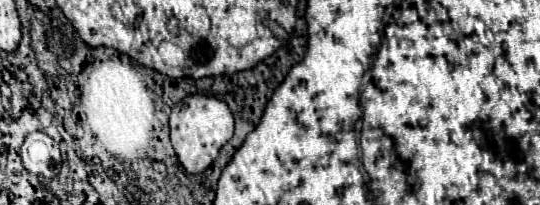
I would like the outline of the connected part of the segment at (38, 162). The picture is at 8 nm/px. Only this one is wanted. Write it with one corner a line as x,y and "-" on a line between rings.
33,132
25,138
21,146
21,158
29,172
41,174
43,178
53,178
62,167
59,144
45,132

